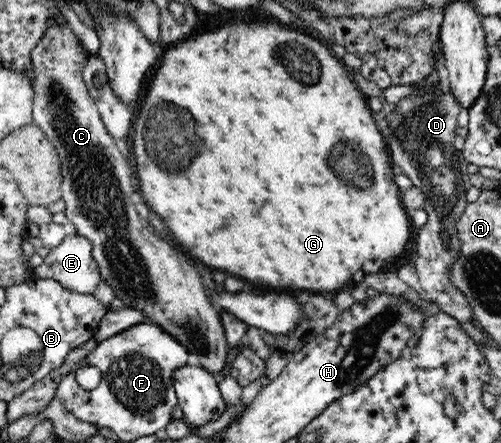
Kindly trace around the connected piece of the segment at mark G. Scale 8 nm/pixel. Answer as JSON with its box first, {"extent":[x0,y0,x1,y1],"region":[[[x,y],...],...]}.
{"extent":[133,21,413,296],"region":[[[237,21],[211,33],[197,37],[191,35],[189,39],[169,47],[160,57],[163,59],[159,69],[156,68],[153,73],[155,79],[146,85],[141,103],[134,112],[133,153],[143,200],[151,211],[161,215],[163,221],[173,227],[171,233],[175,241],[185,243],[185,249],[191,255],[215,269],[229,271],[257,285],[265,285],[264,289],[291,293],[295,293],[295,289],[309,289],[328,296],[334,296],[336,292],[346,289],[347,283],[353,283],[353,273],[361,271],[364,262],[381,259],[390,263],[405,255],[413,235],[411,223],[407,222],[411,215],[401,202],[402,193],[394,181],[394,165],[386,140],[377,129],[374,113],[367,104],[367,95],[354,82],[343,60],[333,54],[322,38],[293,25]]]}

